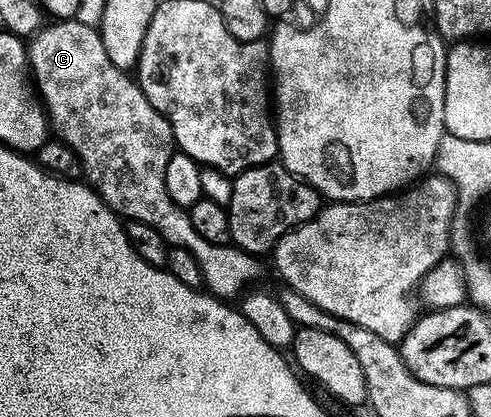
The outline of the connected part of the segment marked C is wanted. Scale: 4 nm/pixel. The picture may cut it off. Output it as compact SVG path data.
M75 17L63 21L56 21L53 22L53 24L53 27L48 25L37 31L35 35L31 36L30 42L27 44L30 78L34 84L34 90L44 108L44 113L48 117L48 125L51 134L59 139L60 142L66 144L66 146L79 149L78 154L84 165L84 175L87 176L87 178L92 178L90 183L96 194L116 212L117 216L123 217L125 220L137 219L138 221L142 221L154 229L158 229L158 233L162 233L162 237L169 245L181 247L182 249L190 249L190 253L194 253L194 257L202 269L204 287L207 288L211 294L215 295L217 299L221 301L232 301L232 298L234 298L236 294L239 296L245 288L252 285L247 285L247 283L252 283L259 277L261 260L257 258L257 256L250 254L250 252L242 250L241 247L235 245L223 247L222 245L214 245L210 241L206 241L206 237L201 237L198 232L194 230L194 225L190 222L187 210L183 207L179 207L179 205L172 200L170 193L166 189L166 161L170 161L170 157L174 150L172 130L168 124L168 119L162 113L158 113L154 109L154 105L150 105L150 101L146 101L146 93L142 93L139 82L137 82L129 72L120 71L118 65L114 65L114 61L110 61L110 56L106 54L106 49L102 46L102 37L100 36L99 30L97 30L96 27L80 23Z

